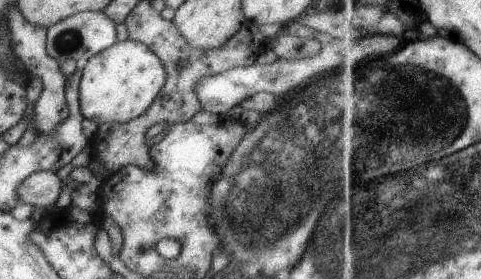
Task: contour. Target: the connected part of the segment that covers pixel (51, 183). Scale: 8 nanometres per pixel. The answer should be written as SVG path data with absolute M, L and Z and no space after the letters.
M40 171L22 181L18 188L18 201L38 208L48 209L54 205L64 189L56 172Z

